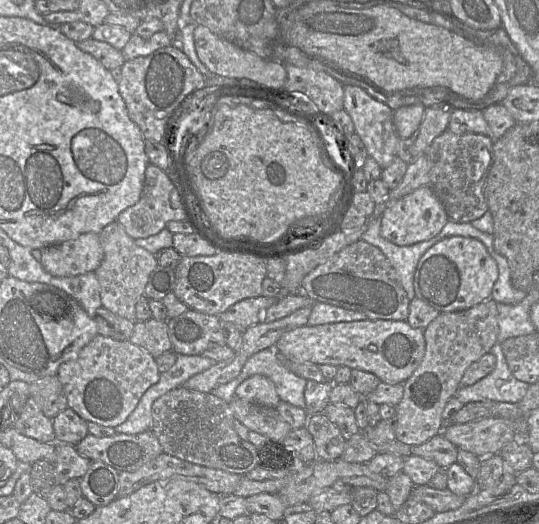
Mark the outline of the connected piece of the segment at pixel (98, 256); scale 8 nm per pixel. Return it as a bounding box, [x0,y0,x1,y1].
[40,233,104,277]

